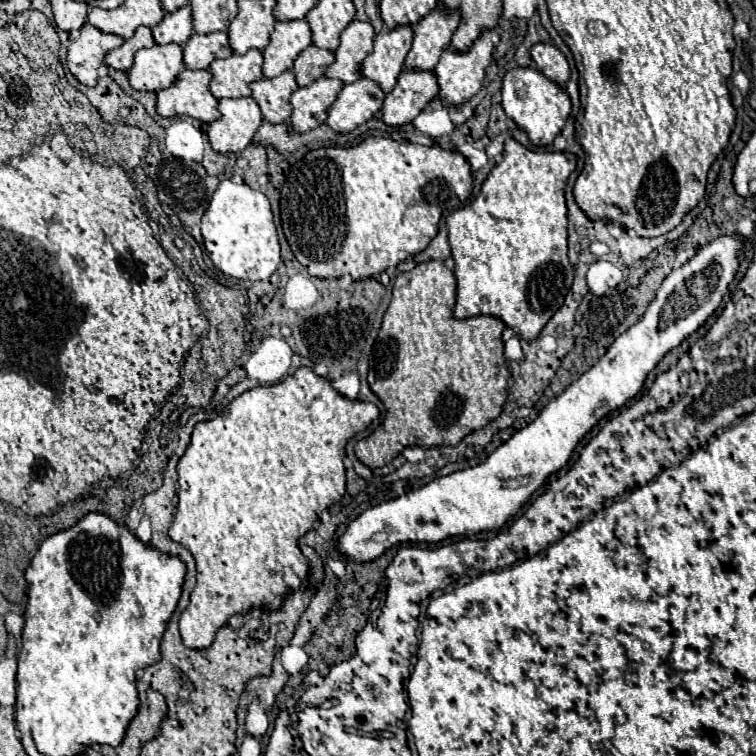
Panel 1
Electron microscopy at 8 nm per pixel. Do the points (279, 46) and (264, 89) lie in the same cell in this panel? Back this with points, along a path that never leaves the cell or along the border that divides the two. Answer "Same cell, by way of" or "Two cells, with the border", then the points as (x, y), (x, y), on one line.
Two cells, with the border (263, 78), (273, 79), (274, 77), (278, 77), (278, 75), (281, 75), (284, 71), (292, 70)

